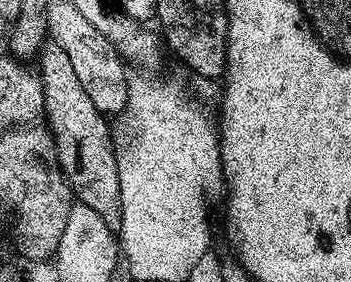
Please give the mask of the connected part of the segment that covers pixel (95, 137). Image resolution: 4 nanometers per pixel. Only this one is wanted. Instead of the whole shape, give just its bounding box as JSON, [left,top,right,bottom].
[40,41,122,228]

